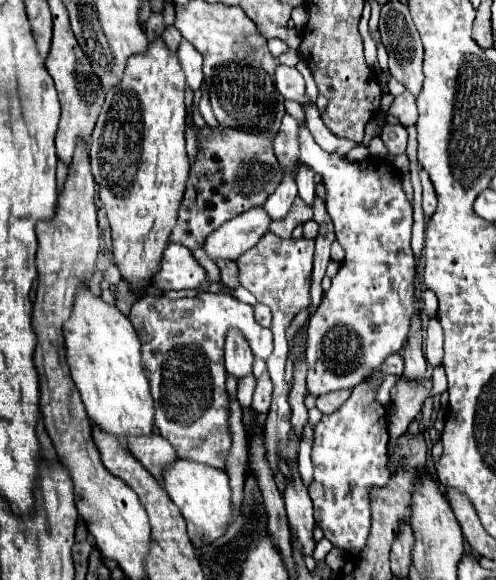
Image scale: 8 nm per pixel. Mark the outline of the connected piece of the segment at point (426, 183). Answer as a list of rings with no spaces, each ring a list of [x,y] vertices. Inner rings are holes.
[[[426,170],[420,172],[420,178],[422,178],[422,186],[424,186],[424,214],[426,218],[430,218],[436,210],[436,192],[434,192],[434,186],[430,182],[430,176],[426,174]]]

